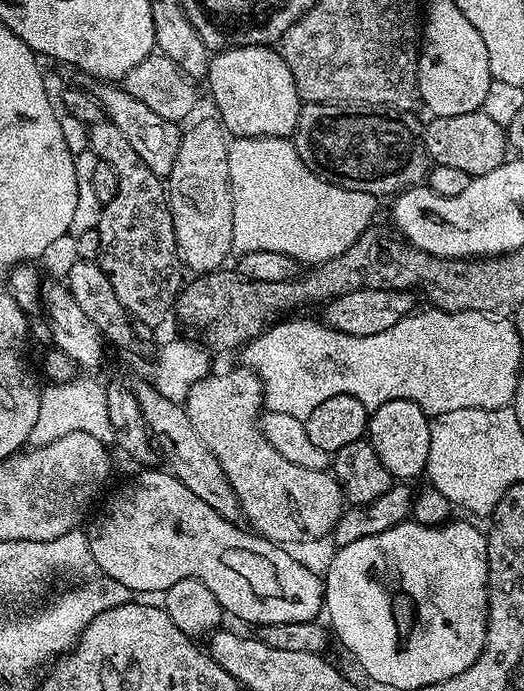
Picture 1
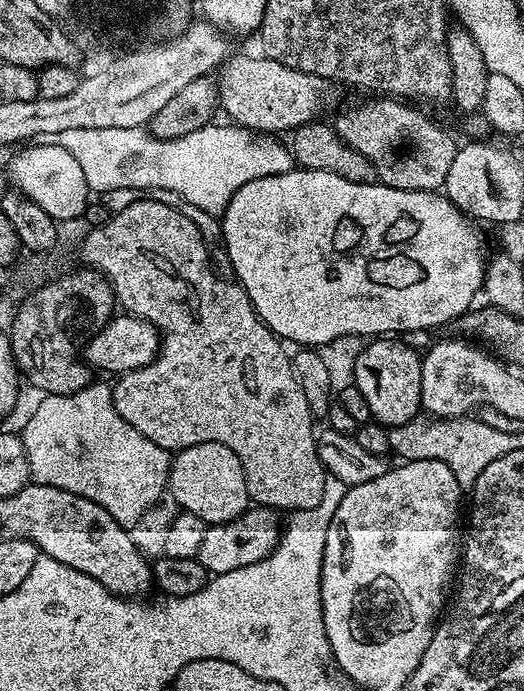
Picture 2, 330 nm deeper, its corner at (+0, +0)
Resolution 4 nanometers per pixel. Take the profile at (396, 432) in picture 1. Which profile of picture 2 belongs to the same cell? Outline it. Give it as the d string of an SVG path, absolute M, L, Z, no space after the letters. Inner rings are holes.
M376 338L365 343L354 363L355 388L362 390L370 405L372 420L391 430L401 428L421 415L422 356L400 338Z

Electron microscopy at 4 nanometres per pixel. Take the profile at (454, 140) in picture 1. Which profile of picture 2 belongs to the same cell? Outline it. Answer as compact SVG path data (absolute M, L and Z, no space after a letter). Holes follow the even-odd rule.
M368 98L372 100L364 100L360 105L352 104L337 120L334 120L336 133L339 134L346 143L354 146L354 150L358 150L358 154L362 154L366 158L370 158L370 162L376 171L376 179L379 183L386 186L394 186L398 190L418 190L419 192L434 192L443 189L446 182L446 174L450 174L450 166L454 163L454 154L458 147L457 141L452 141L452 136L444 128L439 128L430 117L424 112L419 112L419 107L413 106L411 103L405 102L400 98Z

